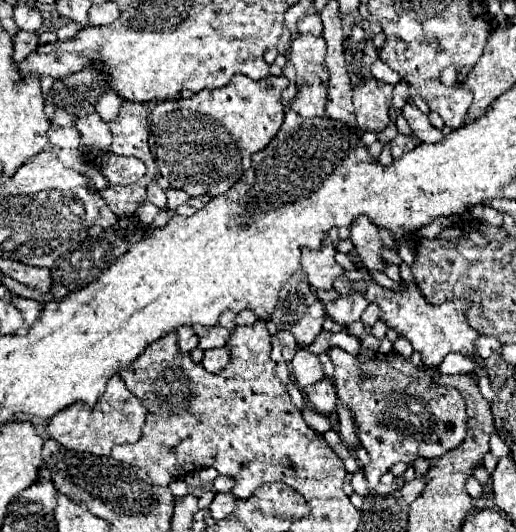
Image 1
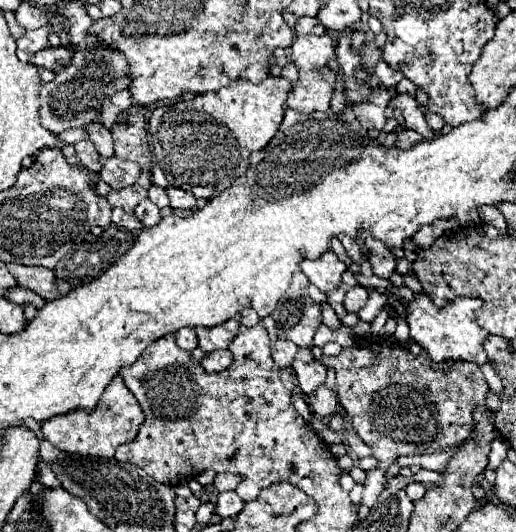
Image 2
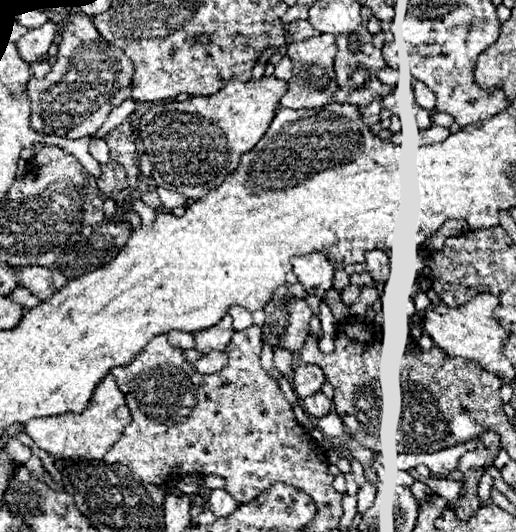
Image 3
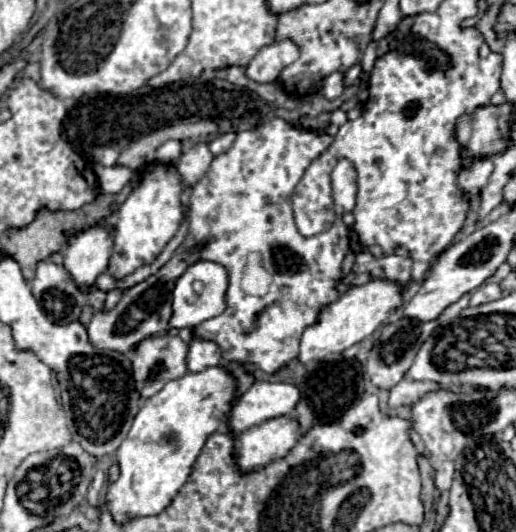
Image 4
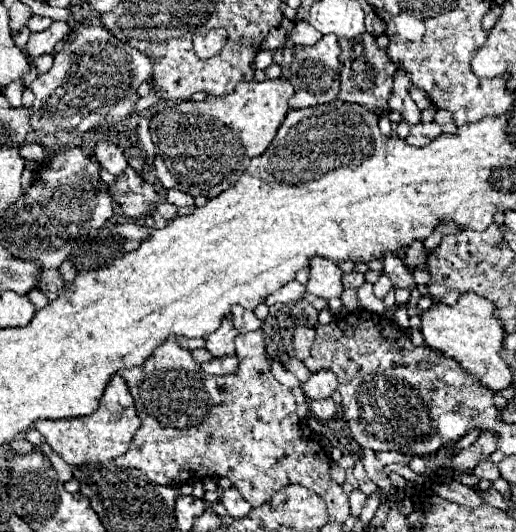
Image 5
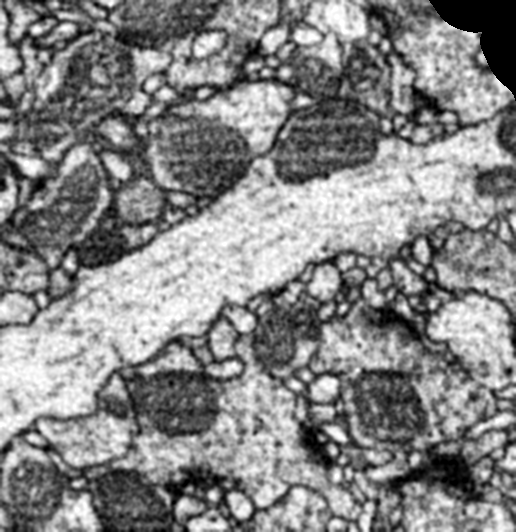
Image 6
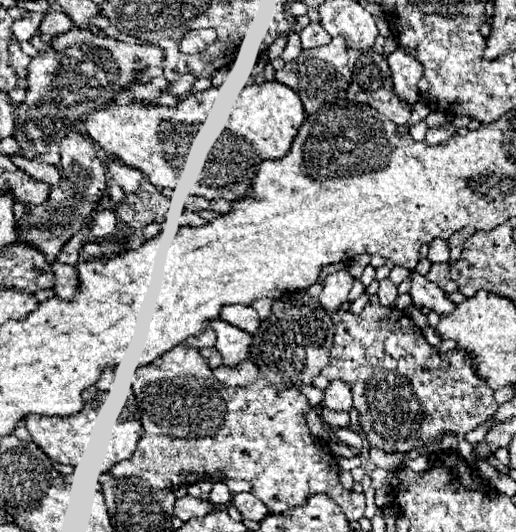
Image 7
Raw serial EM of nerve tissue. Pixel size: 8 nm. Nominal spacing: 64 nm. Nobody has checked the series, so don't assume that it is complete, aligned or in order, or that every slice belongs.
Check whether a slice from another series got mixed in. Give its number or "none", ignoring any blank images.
4

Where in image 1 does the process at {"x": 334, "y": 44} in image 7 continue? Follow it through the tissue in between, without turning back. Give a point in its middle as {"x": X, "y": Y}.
{"x": 307, "y": 52}

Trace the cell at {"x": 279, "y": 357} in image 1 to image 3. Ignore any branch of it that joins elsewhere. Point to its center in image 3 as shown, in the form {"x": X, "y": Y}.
{"x": 283, "y": 359}

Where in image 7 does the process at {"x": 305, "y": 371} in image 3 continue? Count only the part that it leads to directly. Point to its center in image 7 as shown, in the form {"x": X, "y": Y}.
{"x": 339, "y": 397}

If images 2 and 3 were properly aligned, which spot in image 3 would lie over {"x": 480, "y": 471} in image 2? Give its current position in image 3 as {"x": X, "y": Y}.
{"x": 485, "y": 471}

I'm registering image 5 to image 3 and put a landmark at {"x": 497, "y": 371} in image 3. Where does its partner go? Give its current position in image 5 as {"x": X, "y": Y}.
{"x": 486, "y": 370}

